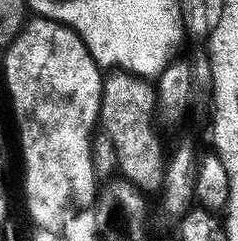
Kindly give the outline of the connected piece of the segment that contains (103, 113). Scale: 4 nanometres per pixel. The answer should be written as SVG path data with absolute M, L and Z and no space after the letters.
M112 70L109 71L105 75L105 80L103 84L103 94L102 94L102 100L100 101L100 116L98 119L99 125L101 126L101 129L110 136L114 148L116 150L116 158L117 158L117 171L125 177L128 181L134 183L137 187L139 187L140 190L142 190L146 194L155 193L156 191L159 191L163 187L163 180L164 180L164 172L166 169L166 160L164 155L162 156L162 146L160 144L159 138L156 136L156 132L154 130L154 126L152 124L152 118L154 122L154 117L156 114L156 89L155 85L149 80L144 79L140 75L133 74L131 71L125 71L125 70Z

